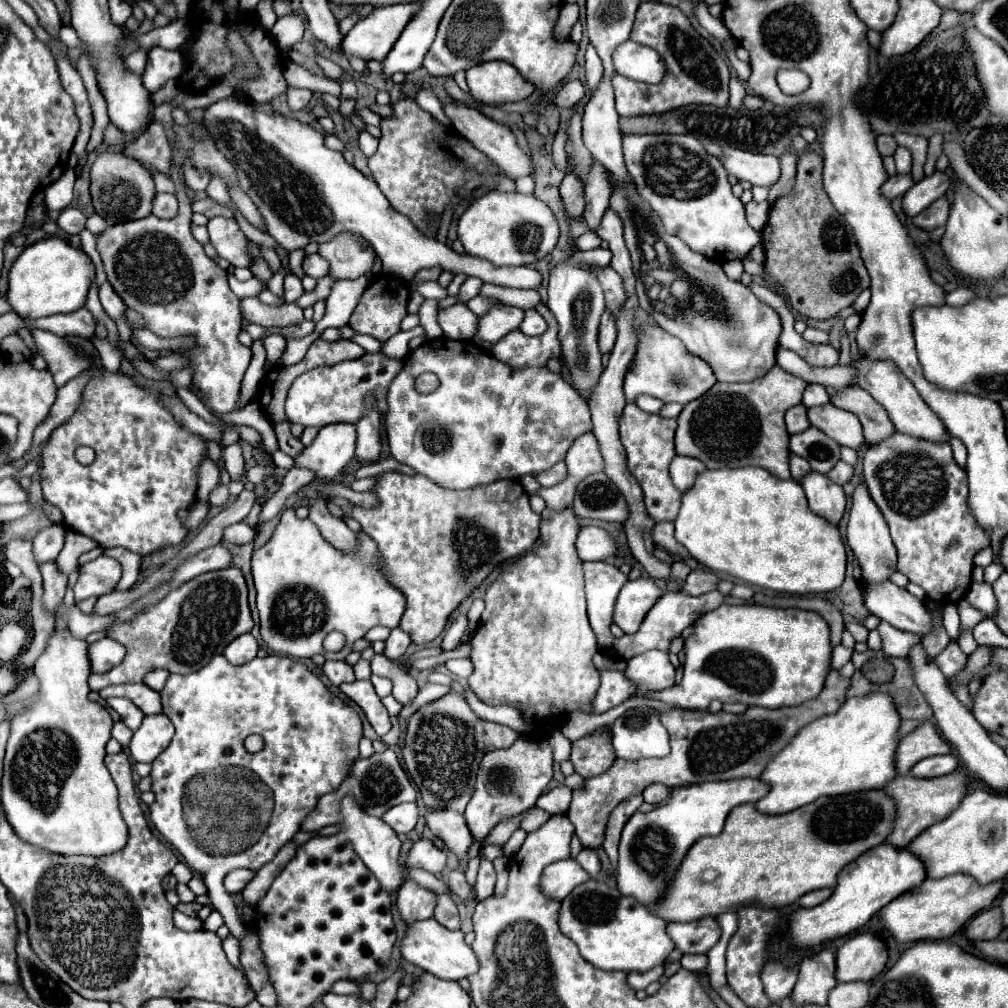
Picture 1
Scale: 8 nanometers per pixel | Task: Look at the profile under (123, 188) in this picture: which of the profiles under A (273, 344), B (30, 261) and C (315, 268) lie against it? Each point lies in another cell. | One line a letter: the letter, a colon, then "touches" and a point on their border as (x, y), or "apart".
A: apart
B: apart
C: apart

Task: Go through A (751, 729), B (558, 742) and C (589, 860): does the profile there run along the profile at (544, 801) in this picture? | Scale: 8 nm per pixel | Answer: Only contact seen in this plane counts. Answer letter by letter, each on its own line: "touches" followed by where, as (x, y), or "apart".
A: touches (570, 801)
B: apart
C: apart

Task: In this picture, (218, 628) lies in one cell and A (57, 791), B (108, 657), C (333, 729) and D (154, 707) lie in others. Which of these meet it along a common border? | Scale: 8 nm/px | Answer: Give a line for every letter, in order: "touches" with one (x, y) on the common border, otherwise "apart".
A: touches (88, 683)
B: touches (120, 661)
C: touches (196, 669)
D: touches (120, 683)

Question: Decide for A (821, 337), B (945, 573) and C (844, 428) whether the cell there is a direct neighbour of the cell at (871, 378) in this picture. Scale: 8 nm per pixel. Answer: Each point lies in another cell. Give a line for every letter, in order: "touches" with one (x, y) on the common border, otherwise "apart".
A: apart
B: touches (921, 439)
C: apart

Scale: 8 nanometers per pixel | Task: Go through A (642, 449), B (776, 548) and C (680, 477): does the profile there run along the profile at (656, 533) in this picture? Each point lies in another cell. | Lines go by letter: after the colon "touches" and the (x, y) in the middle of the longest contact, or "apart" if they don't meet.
A: touches (664, 521)
B: touches (679, 541)
C: apart

